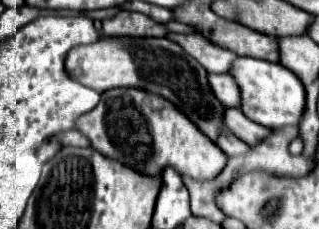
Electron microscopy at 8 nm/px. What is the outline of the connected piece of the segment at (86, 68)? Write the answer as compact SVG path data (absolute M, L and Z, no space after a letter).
M101 37L95 45L73 47L67 55L67 73L99 93L105 93L109 89L135 87L159 95L171 101L175 107L179 107L181 99L181 113L189 121L193 121L211 141L217 141L221 131L225 129L225 107L211 91L207 71L181 45L169 41L167 37Z

